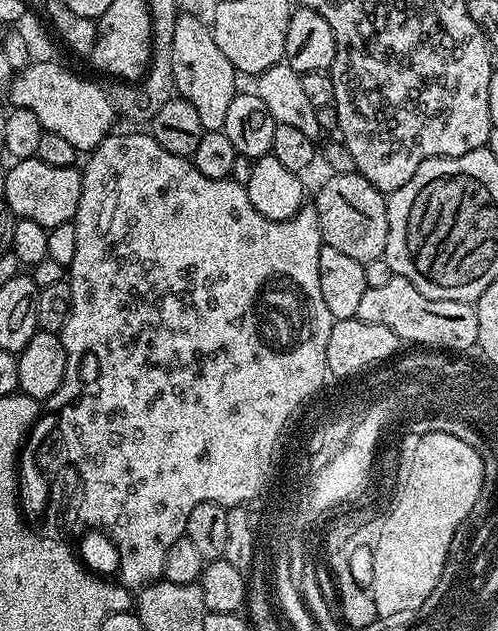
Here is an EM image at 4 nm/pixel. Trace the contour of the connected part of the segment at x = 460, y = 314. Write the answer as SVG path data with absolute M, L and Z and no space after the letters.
M393 275L391 281L365 290L359 301L357 319L371 321L371 325L387 325L387 329L391 329L391 333L401 337L406 344L422 343L420 346L425 349L465 353L468 347L477 347L479 321L473 303L432 299L419 293L419 289L415 289L415 285L402 275Z

